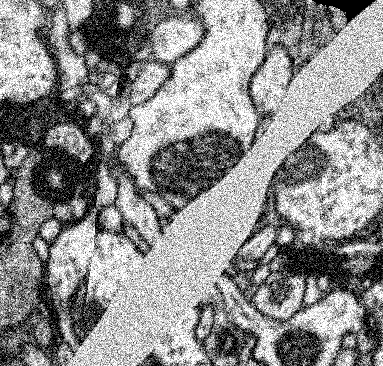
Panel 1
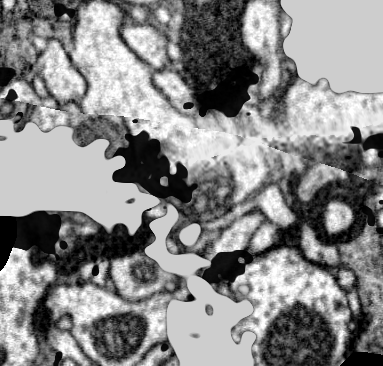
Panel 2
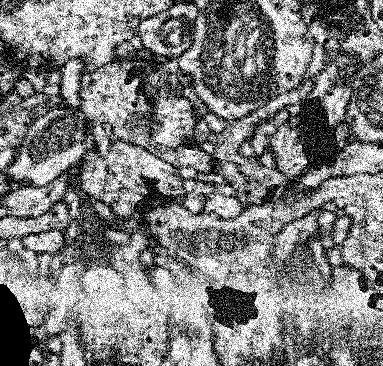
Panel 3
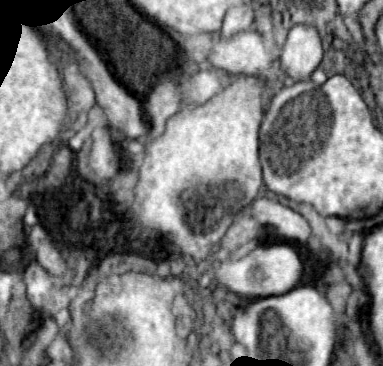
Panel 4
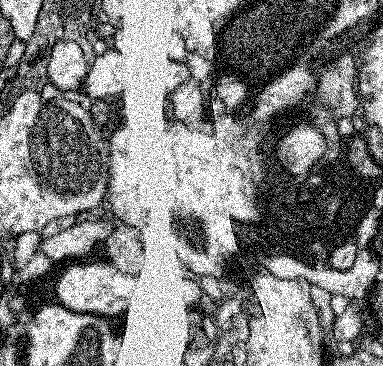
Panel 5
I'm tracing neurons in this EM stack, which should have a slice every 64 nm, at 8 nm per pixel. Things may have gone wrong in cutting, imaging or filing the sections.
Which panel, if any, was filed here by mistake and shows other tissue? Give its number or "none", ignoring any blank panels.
3

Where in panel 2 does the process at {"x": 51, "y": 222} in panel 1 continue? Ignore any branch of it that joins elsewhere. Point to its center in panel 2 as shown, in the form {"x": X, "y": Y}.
{"x": 345, "y": 276}

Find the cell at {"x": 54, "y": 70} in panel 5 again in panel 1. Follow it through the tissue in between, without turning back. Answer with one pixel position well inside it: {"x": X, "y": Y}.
{"x": 268, "y": 90}

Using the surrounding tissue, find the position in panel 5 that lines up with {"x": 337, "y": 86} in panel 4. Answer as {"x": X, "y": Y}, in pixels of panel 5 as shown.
{"x": 30, "y": 103}

